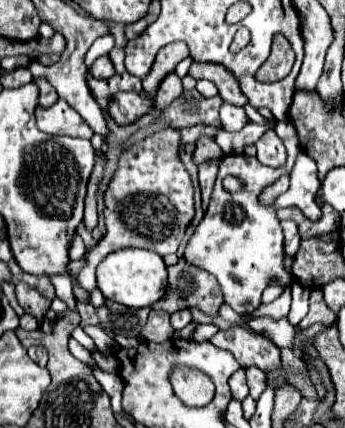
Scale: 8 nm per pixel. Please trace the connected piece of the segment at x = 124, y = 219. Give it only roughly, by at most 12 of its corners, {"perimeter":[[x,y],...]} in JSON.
{"perimeter":[[154,132],[120,156],[106,192],[106,234],[78,284],[134,246],[178,250],[194,190],[180,134]]}

